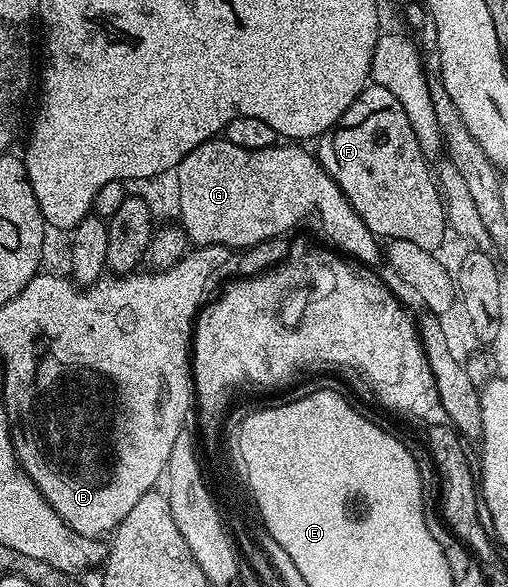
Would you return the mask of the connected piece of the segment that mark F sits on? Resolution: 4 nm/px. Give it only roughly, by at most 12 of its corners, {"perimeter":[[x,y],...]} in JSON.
{"perimeter":[[366,85],[317,160],[376,237],[440,250],[439,181]]}

